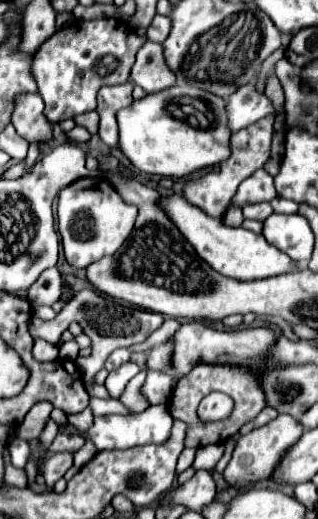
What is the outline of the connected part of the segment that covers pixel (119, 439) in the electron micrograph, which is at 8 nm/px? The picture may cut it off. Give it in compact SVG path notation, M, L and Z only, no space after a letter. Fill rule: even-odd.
M154 405L142 413L136 415L104 415L104 417L94 417L94 423L88 427L88 433L80 433L74 425L66 423L58 427L60 433L66 435L80 435L86 441L96 443L96 449L128 449L136 445L148 445L148 443L164 443L170 435L172 429L172 415L168 413L166 405Z

